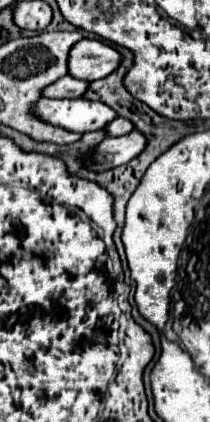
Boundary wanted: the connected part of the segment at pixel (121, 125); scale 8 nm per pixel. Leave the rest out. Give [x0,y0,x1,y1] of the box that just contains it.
[105,118,133,136]

